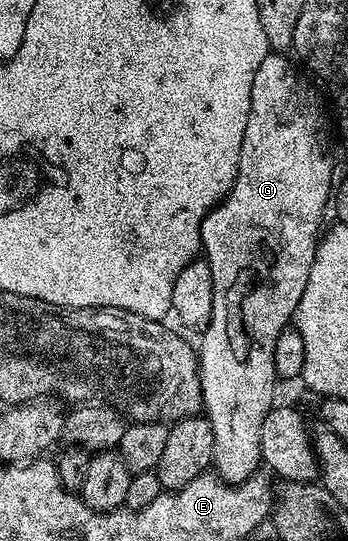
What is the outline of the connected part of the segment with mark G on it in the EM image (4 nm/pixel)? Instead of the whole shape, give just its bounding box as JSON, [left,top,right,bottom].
[196,54,332,397]

